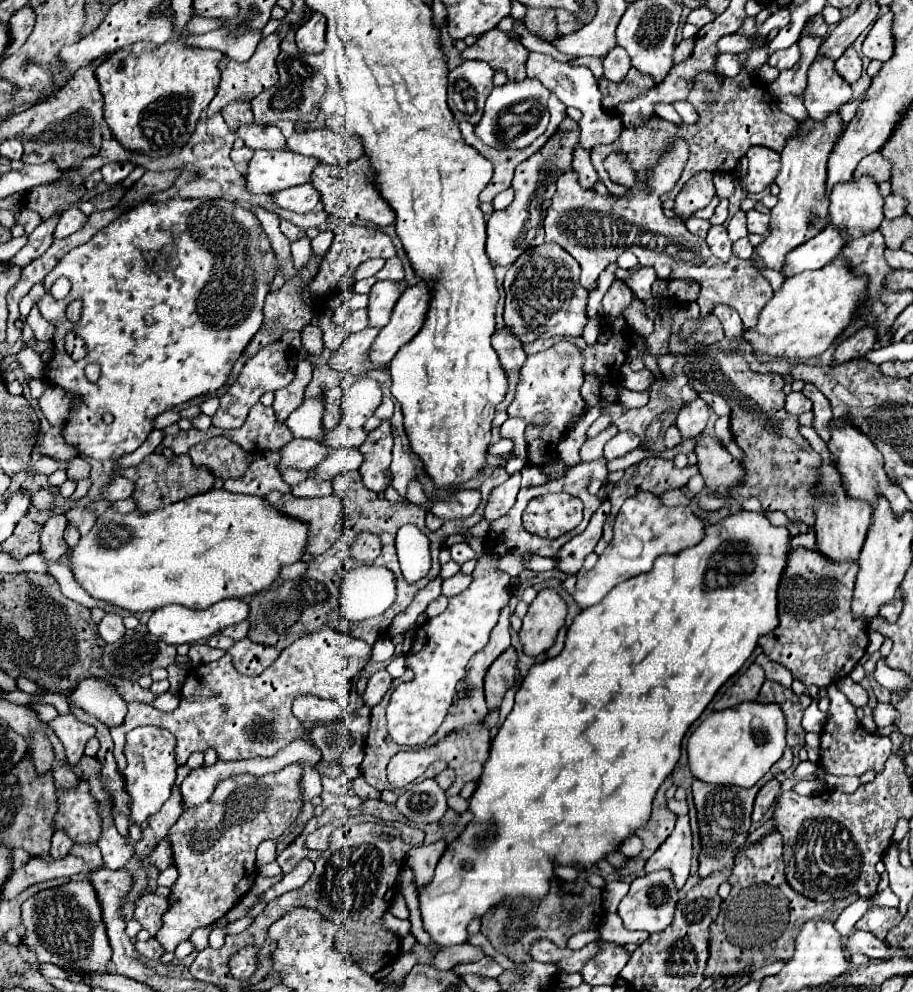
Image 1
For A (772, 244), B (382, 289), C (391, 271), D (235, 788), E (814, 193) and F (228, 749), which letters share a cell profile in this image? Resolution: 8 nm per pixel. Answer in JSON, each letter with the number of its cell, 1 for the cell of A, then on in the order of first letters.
{"A":1,"B":2,"C":3,"D":4,"E":1,"F":5}

